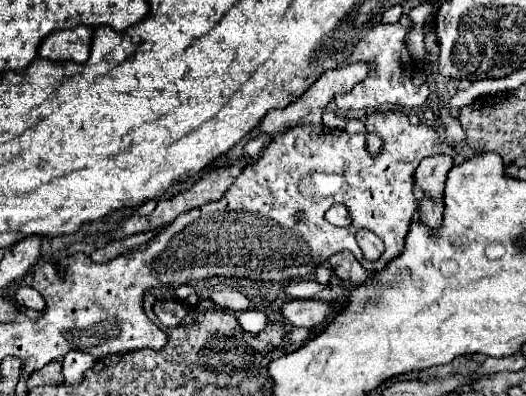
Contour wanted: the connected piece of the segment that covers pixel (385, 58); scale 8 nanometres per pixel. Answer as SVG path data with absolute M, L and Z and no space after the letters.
M399 22L394 24L375 24L372 30L356 44L352 56L346 64L368 64L368 76L358 82L350 92L338 94L336 106L340 110L360 110L360 108L382 108L382 106L402 106L402 108L416 108L422 106L428 98L428 86L414 86L412 80L412 58L406 50L406 28Z

